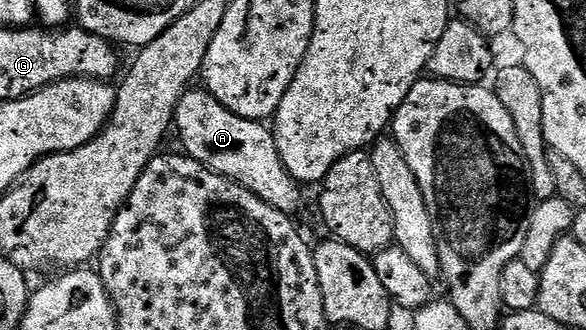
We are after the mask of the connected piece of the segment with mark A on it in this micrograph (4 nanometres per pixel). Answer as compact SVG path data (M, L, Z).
M188 89L183 93L174 113L173 126L182 142L181 150L220 177L256 193L256 197L272 205L272 209L291 217L297 216L297 211L302 207L303 188L284 169L273 130L257 119L240 118L220 105L220 101L216 101L216 97L209 91L194 90Z

